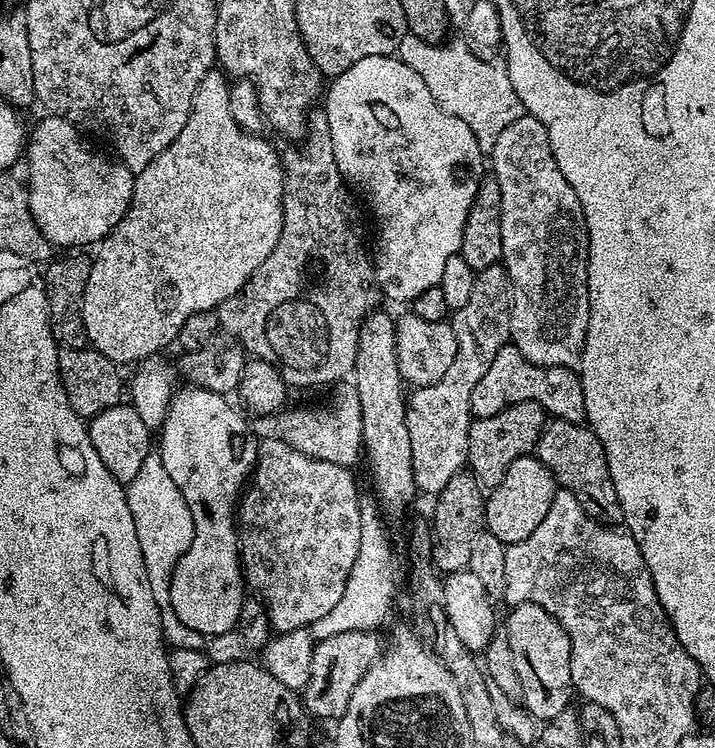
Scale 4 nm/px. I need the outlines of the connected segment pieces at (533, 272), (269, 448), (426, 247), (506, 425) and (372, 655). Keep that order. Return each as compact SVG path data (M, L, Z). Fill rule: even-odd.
M527 114L518 118L518 122L510 122L498 142L494 142L490 153L490 172L498 182L498 190L502 190L502 250L504 268L508 279L512 282L512 305L510 306L510 340L530 362L538 366L558 366L572 368L579 365L580 355L584 349L584 339L588 337L588 319L590 318L590 302L588 301L588 231L582 206L578 202L578 194L574 194L574 186L562 178L562 170L558 170L558 162L554 162L554 154L550 150L550 138L546 134L546 126L538 122L536 116Z
M269 439L259 441L255 469L238 501L238 531L247 587L260 591L258 596L266 605L271 627L282 633L308 628L338 606L362 542L362 492L356 489L351 467L308 457L280 439Z
M395 55L362 58L362 62L354 62L350 70L335 77L327 85L322 107L330 122L330 142L334 142L334 162L338 162L338 170L343 174L345 181L357 193L360 191L368 199L368 204L376 215L376 228L380 231L380 253L375 253L374 256L377 289L383 295L385 292L392 300L411 302L414 298L418 298L418 294L422 294L422 290L430 290L439 285L446 262L459 253L466 226L466 214L470 214L474 194L478 194L478 186L486 172L486 154L478 146L478 138L474 138L470 126L466 126L462 118L454 118L454 114L442 110L442 106L434 102L434 94L430 94L426 82L422 82L422 78L418 78L418 74L414 74L414 70L410 70L410 66L406 66L406 62L402 62Z
M518 402L514 406L506 406L506 410L498 410L498 414L475 417L468 439L467 467L472 475L485 489L496 488L498 482L502 482L510 462L535 453L545 423L545 410L538 406L538 402Z
M350 630L346 634L334 634L325 640L316 640L310 678L308 685L302 689L302 703L311 715L313 712L320 720L338 722L342 714L346 714L346 706L350 706L350 694L354 694L354 686L362 682L366 670L370 670L370 666L381 654L380 634L376 630Z

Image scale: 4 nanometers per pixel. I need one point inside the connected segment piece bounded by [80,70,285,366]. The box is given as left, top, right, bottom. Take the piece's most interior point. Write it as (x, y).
(204, 215)

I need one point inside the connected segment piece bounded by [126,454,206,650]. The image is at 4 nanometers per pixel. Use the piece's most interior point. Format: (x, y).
(165, 527)

